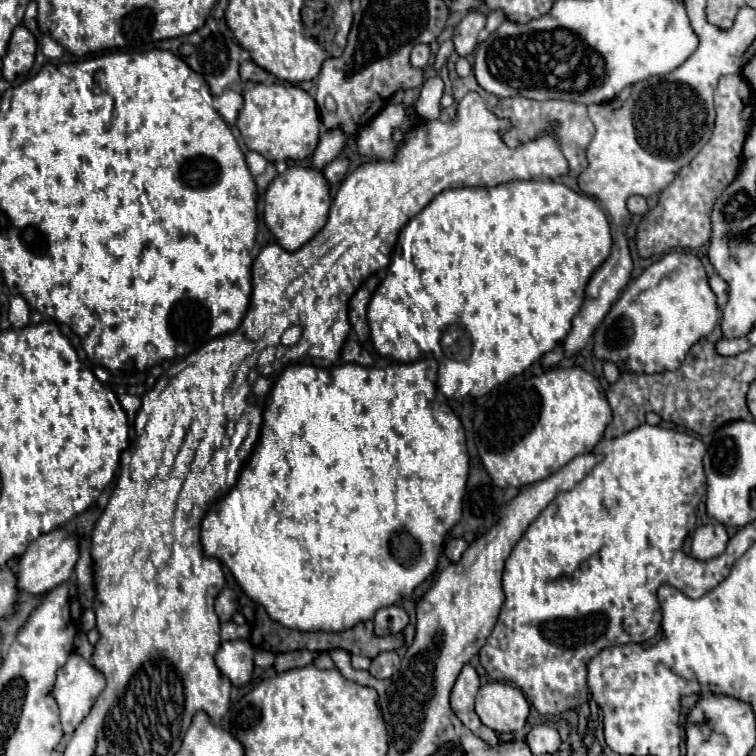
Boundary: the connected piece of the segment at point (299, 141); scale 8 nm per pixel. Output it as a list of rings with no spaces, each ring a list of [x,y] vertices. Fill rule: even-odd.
[[[258,83],[244,91],[244,107],[238,115],[240,135],[250,151],[260,153],[270,163],[302,161],[310,157],[320,139],[320,115],[316,101],[296,85]]]

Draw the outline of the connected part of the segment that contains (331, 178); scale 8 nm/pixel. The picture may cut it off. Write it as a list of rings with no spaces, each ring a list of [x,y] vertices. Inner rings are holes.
[[[338,159],[338,161],[328,163],[328,167],[322,173],[324,173],[328,185],[334,185],[336,181],[342,181],[344,179],[346,169],[348,169],[348,159]]]

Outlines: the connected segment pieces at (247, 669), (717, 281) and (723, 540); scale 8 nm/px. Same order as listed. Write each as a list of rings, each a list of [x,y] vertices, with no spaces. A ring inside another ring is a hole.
[[[246,639],[224,641],[216,653],[218,669],[232,681],[232,685],[244,685],[252,677],[254,647]]]
[[[716,273],[710,277],[710,289],[714,291],[716,299],[718,299],[718,309],[722,309],[728,301],[728,285],[724,279],[720,279]]]
[[[722,523],[700,525],[692,537],[692,557],[712,559],[724,551],[728,543],[728,533]]]

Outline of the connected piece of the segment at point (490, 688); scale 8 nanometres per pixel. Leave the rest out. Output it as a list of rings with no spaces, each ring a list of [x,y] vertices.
[[[486,683],[476,695],[480,721],[496,733],[514,733],[526,725],[530,705],[518,687],[508,683]]]

